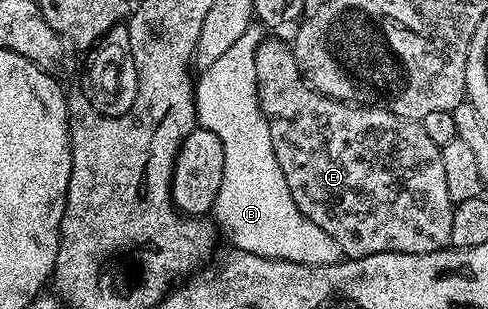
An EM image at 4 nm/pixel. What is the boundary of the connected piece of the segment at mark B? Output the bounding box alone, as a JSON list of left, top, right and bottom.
[194,25,343,267]

